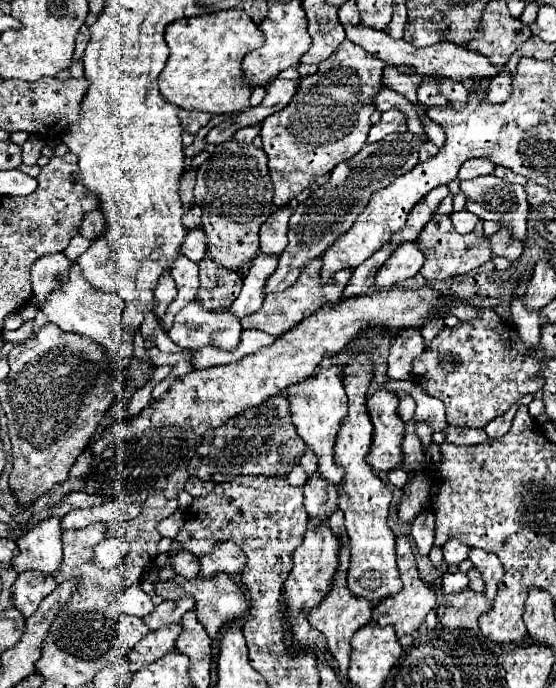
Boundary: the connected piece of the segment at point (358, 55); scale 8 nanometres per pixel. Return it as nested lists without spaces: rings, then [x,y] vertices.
[[[344,40],[328,60],[320,62],[316,74],[300,78],[292,102],[262,122],[260,138],[274,184],[274,206],[288,206],[318,176],[330,174],[336,164],[350,160],[362,150],[372,126],[370,116],[376,110],[372,102],[382,90],[380,78],[384,66],[382,60],[358,44]]]

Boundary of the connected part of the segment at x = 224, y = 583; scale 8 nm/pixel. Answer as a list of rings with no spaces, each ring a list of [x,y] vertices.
[[[216,574],[212,578],[202,578],[202,576],[196,576],[192,580],[184,580],[182,576],[174,576],[172,580],[158,580],[154,584],[154,592],[162,598],[162,600],[176,600],[176,598],[182,598],[184,594],[192,596],[196,600],[196,614],[198,614],[198,620],[200,624],[204,626],[204,630],[208,632],[208,636],[212,640],[218,640],[220,638],[220,628],[232,620],[236,620],[238,616],[242,616],[246,610],[248,610],[248,604],[246,604],[246,598],[244,598],[244,592],[240,590],[240,586],[236,582],[230,580],[228,574]]]

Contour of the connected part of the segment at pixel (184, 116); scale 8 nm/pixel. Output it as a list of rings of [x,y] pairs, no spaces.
[[[180,110],[178,116],[180,116],[184,132],[188,132],[188,134],[196,134],[198,130],[202,130],[212,120],[212,114],[198,112],[198,110]]]

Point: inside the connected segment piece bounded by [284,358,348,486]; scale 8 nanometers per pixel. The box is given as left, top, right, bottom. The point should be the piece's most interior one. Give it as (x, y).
(318, 405)

